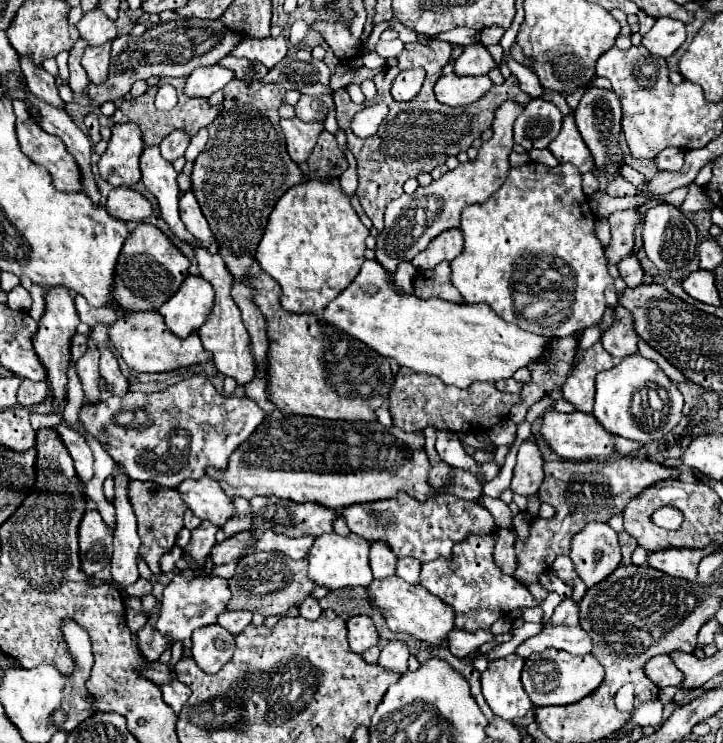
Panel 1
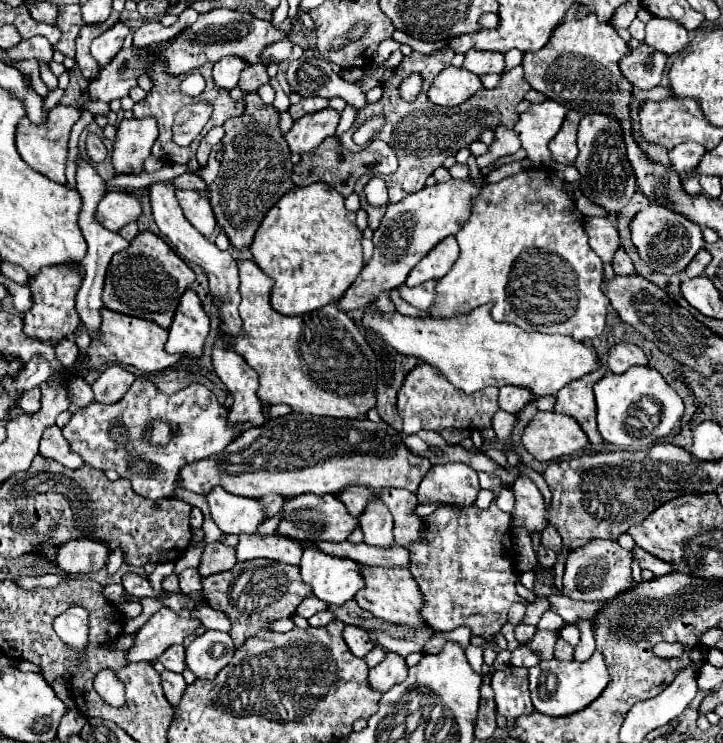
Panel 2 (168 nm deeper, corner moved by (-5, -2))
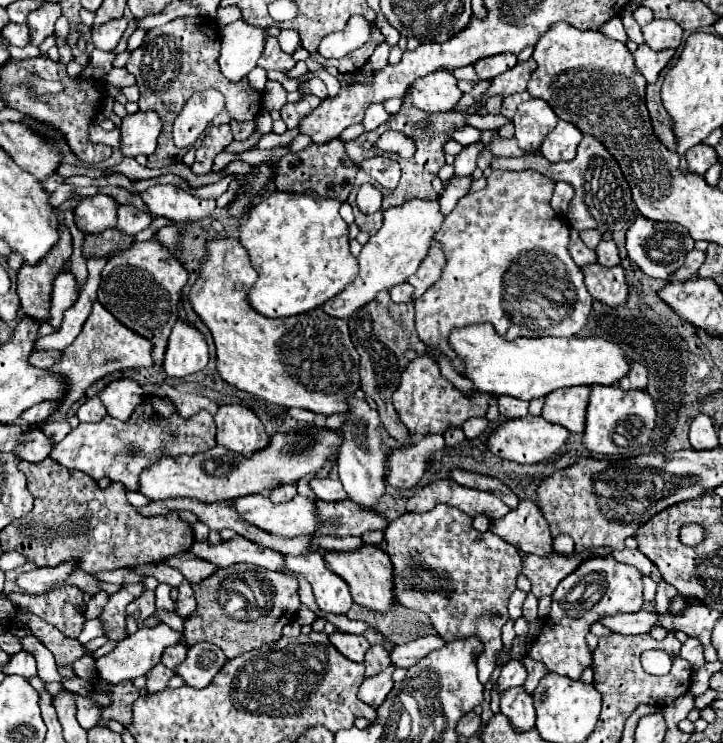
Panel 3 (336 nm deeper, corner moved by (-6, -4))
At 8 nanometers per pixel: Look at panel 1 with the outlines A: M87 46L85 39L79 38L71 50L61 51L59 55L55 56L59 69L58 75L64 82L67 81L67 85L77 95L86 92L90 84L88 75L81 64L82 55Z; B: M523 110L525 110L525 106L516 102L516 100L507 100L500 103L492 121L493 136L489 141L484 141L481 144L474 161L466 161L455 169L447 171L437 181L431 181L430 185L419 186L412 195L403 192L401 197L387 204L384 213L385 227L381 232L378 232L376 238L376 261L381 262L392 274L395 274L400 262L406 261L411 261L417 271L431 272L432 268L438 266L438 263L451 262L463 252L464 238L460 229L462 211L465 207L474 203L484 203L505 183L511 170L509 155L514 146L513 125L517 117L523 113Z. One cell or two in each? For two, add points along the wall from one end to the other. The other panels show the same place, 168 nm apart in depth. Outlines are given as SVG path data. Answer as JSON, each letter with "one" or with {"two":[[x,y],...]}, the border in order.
{"A":{"two":[[69,51],[67,66],[67,80]]},"B":{"two":[[459,227],[443,230],[411,261]]}}

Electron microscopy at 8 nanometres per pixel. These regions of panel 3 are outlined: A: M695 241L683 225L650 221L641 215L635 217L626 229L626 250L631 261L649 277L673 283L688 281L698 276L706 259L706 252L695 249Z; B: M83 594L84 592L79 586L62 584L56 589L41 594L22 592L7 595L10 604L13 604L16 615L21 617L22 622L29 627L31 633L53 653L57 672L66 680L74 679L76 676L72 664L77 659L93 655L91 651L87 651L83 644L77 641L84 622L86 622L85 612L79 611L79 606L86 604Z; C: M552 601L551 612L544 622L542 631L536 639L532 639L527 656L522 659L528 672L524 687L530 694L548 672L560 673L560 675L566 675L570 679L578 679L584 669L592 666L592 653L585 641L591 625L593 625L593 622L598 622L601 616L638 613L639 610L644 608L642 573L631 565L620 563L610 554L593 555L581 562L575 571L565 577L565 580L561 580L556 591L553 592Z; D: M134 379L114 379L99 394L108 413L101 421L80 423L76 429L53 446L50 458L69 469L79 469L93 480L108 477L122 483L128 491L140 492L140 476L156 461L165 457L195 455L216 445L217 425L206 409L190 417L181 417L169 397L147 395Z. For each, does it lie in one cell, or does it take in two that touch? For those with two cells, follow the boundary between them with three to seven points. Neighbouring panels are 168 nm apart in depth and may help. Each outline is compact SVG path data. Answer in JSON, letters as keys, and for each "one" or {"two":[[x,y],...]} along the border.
{"A":{"two":[[694,249],[687,254],[683,264],[669,280]]},"B":{"two":[[17,613],[20,609],[27,610],[49,622],[66,636],[76,639]]},"C":{"two":[[527,656],[539,660],[548,671]]},"D":{"two":[[146,396],[124,420],[108,415]]}}

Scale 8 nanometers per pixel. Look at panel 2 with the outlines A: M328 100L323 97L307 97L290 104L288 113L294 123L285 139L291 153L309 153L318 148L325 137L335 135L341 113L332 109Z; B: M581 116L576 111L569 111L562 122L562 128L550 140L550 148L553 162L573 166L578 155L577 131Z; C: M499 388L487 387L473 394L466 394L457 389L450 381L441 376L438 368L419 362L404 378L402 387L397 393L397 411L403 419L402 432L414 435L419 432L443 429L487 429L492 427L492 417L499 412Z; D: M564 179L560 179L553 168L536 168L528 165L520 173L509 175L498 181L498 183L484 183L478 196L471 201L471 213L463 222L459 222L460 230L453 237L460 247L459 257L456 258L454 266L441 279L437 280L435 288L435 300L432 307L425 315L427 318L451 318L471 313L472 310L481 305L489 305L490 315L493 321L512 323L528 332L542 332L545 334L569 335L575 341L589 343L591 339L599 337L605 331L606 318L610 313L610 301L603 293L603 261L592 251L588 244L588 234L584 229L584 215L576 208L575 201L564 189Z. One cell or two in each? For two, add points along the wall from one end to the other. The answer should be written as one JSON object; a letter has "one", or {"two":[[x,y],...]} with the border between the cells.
{"A":{"two":[[329,106],[304,114],[294,121]]},"B":"one","C":"one","D":"one"}

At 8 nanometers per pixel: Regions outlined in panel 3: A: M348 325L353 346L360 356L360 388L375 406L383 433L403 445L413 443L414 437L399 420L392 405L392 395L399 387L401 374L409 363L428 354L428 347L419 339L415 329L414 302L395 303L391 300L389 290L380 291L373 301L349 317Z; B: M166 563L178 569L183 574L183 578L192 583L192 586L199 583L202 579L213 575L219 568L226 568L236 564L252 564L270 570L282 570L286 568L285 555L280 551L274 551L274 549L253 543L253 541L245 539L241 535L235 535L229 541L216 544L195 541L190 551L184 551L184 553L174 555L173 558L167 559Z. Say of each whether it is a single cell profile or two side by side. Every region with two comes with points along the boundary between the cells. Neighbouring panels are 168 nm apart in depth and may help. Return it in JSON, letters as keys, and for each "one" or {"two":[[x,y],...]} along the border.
{"A":"one","B":{"two":[[191,550],[198,557],[214,562],[220,567]]}}

